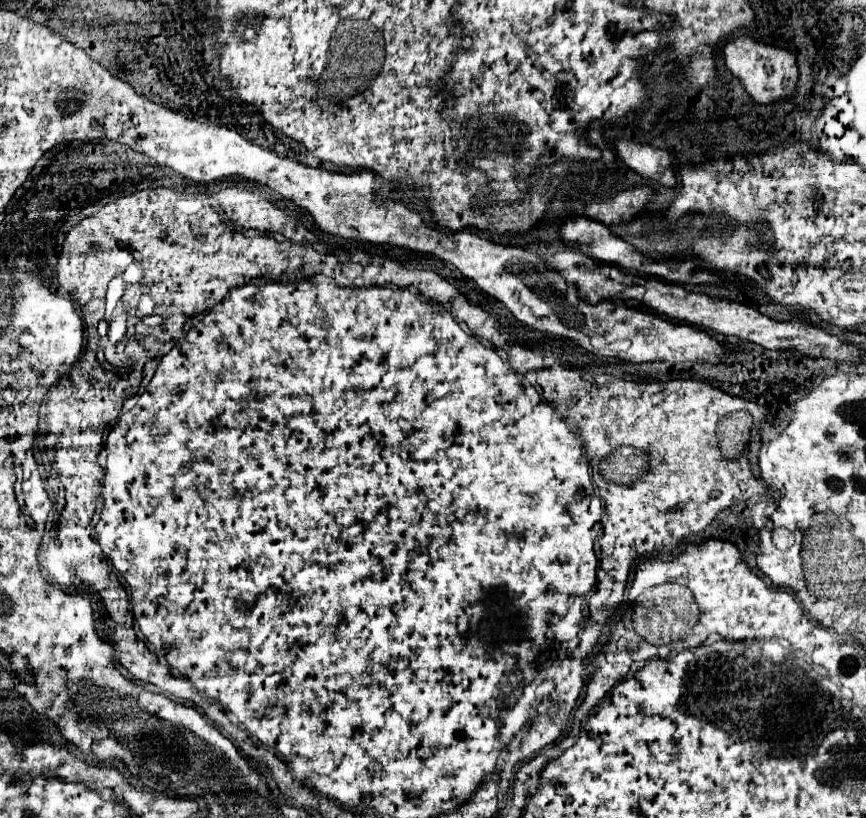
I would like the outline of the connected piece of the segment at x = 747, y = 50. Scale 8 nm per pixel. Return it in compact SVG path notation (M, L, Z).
M739 35L733 41L727 41L723 47L723 57L725 57L725 67L741 81L745 91L757 101L757 103L773 103L785 97L793 97L795 85L799 79L795 55L783 47L775 45L765 45L759 43L747 35Z

